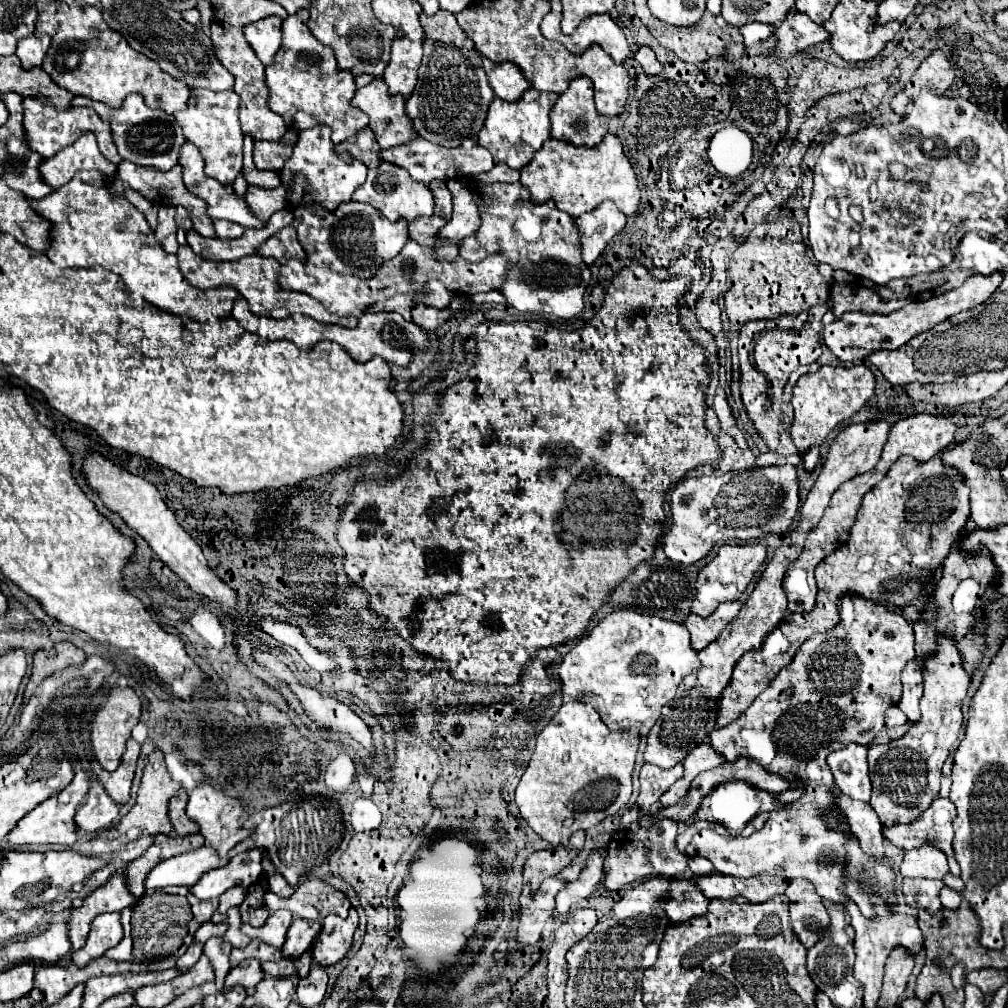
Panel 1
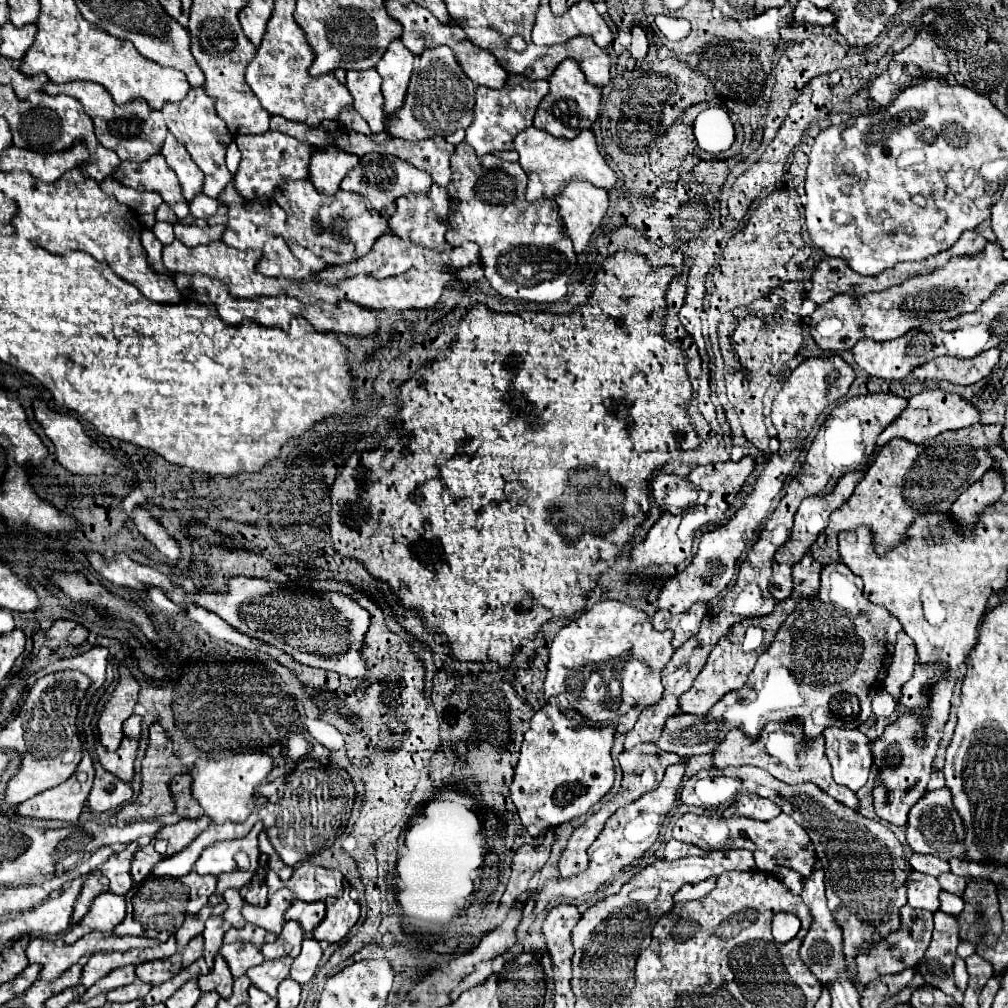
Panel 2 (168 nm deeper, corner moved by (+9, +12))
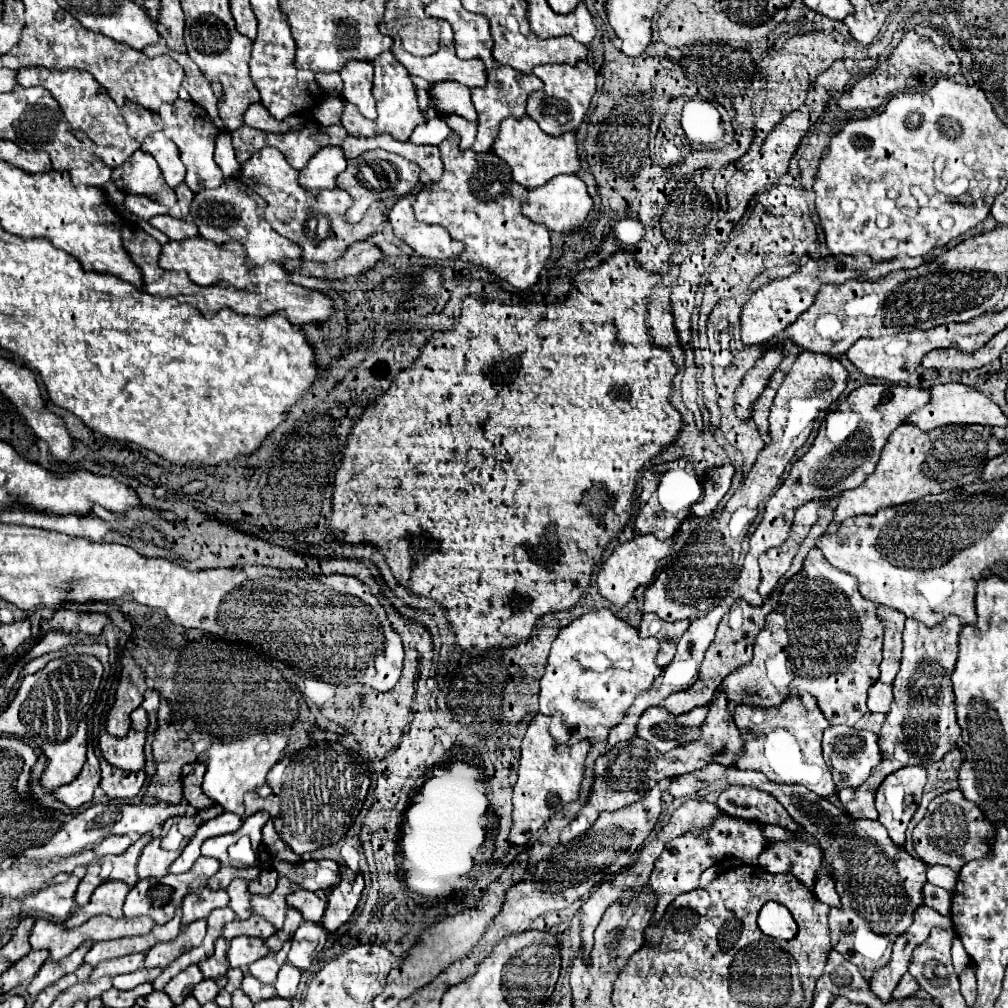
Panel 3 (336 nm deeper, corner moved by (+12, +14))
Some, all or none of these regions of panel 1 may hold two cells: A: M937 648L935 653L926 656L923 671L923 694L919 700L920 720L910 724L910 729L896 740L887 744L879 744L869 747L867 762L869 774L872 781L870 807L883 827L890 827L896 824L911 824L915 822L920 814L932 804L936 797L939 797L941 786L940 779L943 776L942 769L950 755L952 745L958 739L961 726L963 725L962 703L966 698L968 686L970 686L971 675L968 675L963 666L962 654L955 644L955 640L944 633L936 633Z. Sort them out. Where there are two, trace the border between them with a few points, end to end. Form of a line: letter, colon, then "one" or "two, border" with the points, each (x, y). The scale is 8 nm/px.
A: one

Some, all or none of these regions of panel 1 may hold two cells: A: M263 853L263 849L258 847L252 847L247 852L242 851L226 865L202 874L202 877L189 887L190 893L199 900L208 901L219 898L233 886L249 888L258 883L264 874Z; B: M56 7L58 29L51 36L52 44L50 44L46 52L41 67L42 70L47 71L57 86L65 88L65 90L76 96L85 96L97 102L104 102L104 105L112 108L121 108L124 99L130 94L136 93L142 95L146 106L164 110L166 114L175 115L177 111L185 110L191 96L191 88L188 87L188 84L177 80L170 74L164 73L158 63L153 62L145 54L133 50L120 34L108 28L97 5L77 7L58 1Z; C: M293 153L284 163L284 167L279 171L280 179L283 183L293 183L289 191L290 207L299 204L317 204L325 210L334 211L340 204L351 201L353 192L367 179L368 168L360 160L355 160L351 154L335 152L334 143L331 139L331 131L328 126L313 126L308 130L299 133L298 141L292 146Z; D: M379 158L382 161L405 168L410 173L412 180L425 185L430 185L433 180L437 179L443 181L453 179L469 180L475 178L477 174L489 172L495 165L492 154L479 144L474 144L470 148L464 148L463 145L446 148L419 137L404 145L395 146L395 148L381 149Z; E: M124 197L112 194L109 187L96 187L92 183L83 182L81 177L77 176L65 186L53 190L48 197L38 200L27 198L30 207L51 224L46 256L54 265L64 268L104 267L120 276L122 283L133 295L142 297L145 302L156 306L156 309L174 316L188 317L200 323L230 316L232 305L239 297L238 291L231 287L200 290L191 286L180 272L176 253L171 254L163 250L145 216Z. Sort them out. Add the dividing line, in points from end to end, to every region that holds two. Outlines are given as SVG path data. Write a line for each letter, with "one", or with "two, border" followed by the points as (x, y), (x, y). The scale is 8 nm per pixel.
A: one
B: one
C: one
D: one
E: one

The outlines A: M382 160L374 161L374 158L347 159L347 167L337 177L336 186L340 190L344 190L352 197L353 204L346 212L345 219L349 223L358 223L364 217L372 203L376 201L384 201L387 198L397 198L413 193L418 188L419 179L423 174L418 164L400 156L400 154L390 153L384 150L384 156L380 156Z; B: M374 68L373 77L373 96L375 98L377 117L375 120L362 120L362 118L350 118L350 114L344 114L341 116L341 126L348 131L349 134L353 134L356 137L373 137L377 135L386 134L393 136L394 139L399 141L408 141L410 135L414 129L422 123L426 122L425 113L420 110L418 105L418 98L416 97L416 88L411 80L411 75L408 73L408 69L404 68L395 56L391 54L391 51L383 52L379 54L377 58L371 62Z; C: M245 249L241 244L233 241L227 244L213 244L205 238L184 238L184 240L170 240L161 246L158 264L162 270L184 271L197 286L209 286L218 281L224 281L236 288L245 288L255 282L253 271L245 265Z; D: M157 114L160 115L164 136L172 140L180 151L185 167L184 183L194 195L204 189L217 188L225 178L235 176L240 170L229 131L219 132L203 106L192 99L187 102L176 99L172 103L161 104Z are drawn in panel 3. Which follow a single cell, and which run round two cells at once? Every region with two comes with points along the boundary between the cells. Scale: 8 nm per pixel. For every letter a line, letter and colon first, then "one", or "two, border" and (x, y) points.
A: one
B: one
C: one
D: two, border (220, 132), (215, 139), (214, 160), (225, 177)

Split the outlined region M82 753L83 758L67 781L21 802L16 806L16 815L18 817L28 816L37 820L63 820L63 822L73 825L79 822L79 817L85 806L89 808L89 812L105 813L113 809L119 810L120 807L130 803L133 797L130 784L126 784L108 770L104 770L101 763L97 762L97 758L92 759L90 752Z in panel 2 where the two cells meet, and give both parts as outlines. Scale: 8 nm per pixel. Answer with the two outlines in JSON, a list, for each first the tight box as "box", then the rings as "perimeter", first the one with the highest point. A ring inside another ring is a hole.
[{"box":[16,752,95,825],"perimeter":[[[90,752],[82,753],[83,758],[67,781],[21,802],[16,806],[16,815],[37,820],[63,820],[69,825],[78,823],[95,778]]]},{"box":[85,758,133,813],"perimeter":[[[93,758],[92,761],[95,778],[85,803],[86,808],[89,808],[88,811],[105,813],[113,809],[119,810],[120,807],[130,803],[133,797],[130,784],[104,770],[101,763],[97,762],[97,758]]]}]

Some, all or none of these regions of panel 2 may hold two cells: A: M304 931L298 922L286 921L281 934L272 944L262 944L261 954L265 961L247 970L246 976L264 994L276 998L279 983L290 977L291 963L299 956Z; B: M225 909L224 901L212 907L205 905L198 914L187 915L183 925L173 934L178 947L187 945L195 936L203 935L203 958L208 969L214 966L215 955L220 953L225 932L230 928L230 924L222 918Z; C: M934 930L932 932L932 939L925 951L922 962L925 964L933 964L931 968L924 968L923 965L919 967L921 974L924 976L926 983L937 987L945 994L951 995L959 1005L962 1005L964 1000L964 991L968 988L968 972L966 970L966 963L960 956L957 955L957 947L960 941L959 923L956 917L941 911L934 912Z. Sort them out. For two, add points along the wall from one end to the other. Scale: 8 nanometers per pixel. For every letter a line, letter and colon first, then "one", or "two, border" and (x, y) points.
A: two, border (293, 958), (284, 956), (266, 959)
B: two, border (221, 916), (211, 915), (204, 924), (202, 934)
C: two, border (957, 955), (951, 966), (951, 974), (956, 987), (962, 992)

